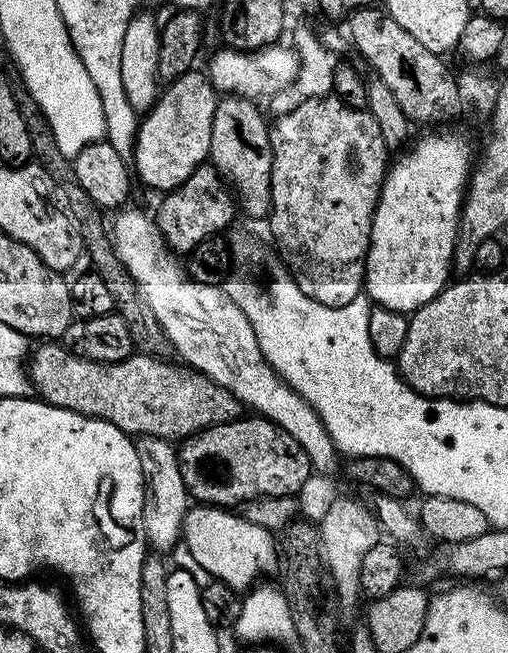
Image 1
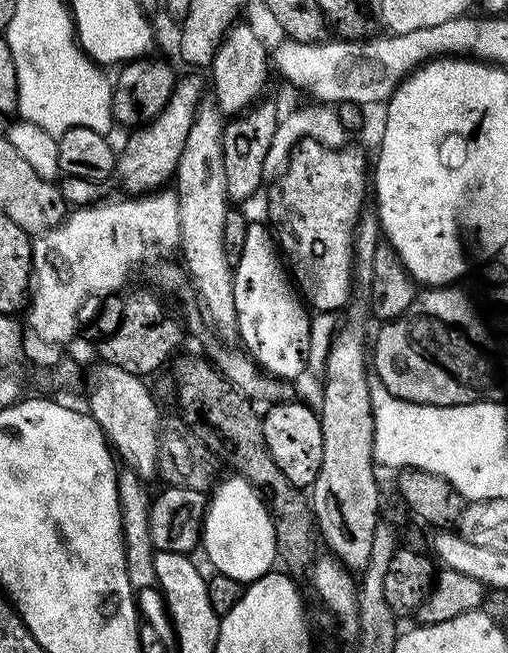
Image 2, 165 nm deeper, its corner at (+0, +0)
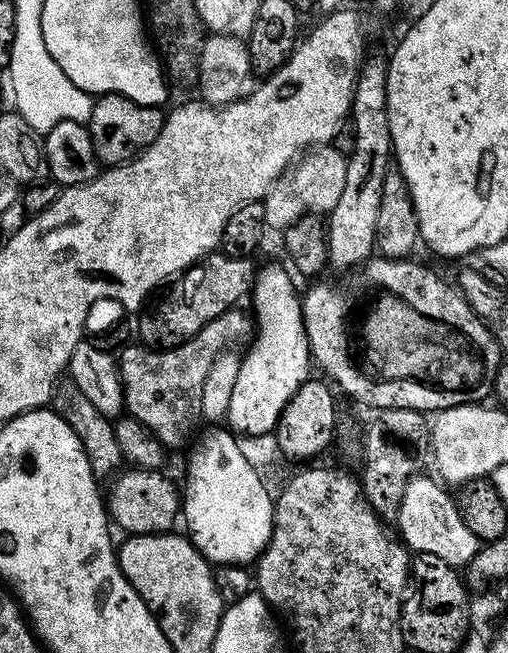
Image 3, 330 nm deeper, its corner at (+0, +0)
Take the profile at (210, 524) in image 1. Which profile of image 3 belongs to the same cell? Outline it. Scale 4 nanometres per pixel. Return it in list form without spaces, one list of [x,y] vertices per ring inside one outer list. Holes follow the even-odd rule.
[[[129,467],[127,470],[121,471],[119,475],[111,481],[112,484],[106,488],[106,507],[111,523],[116,524],[124,531],[124,534],[134,536],[157,536],[160,532],[172,532],[175,524],[178,524],[178,517],[181,515],[182,496],[176,488],[163,475],[160,470],[150,468]]]

